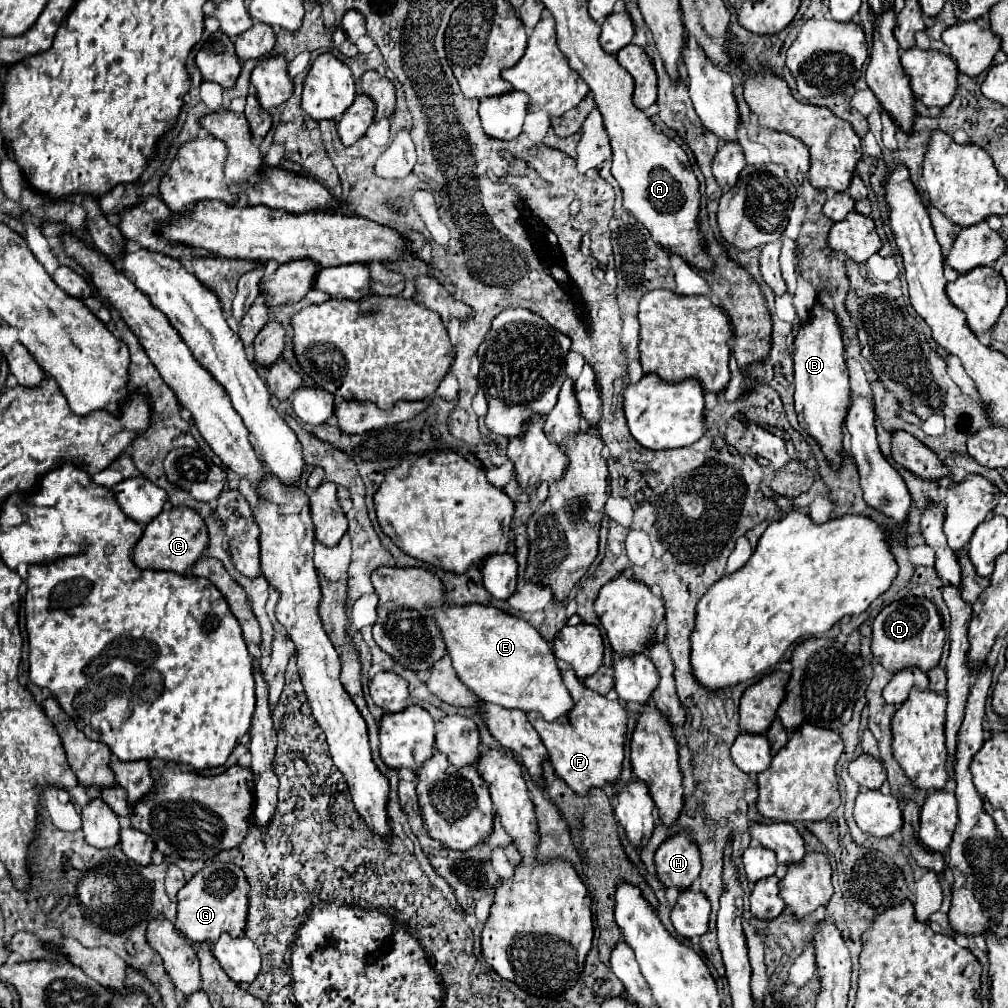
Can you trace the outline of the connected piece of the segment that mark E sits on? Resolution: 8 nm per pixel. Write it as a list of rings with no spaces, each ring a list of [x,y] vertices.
[[[484,604],[442,606],[430,614],[452,658],[452,668],[480,700],[524,712],[534,710],[548,722],[572,708],[550,644],[526,620]]]

